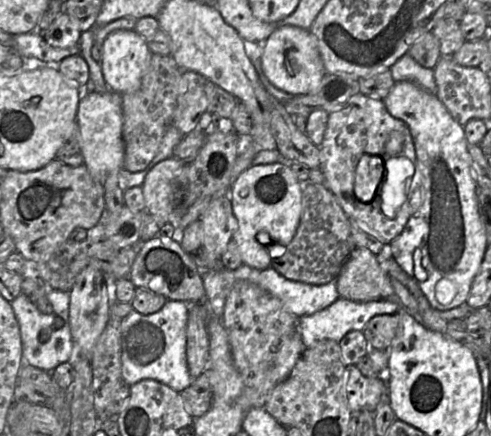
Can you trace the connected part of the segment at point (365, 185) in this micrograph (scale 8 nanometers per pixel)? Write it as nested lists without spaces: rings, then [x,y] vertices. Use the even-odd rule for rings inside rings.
[[[364,154],[355,173],[354,194],[363,202],[371,202],[381,184],[385,173],[385,164],[381,157]]]

